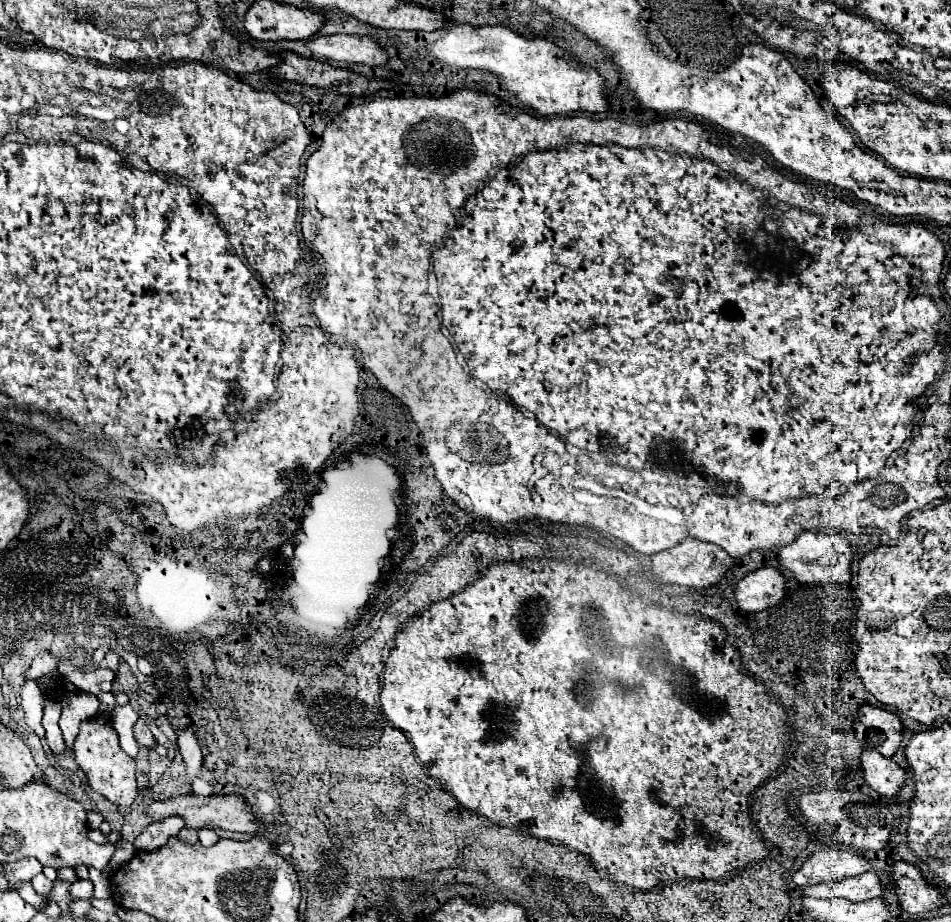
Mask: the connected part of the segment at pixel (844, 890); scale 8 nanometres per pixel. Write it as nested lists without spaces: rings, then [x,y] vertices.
[[[866,872],[848,880],[840,880],[836,884],[816,884],[812,888],[802,888],[802,892],[804,896],[814,898],[846,898],[852,902],[862,902],[882,896],[884,884],[876,872]]]

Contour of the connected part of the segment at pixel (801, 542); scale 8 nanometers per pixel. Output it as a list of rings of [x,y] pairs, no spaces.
[[[802,532],[792,544],[784,546],[778,554],[780,564],[788,576],[794,576],[802,584],[818,582],[850,582],[852,578],[852,558],[854,550],[844,536],[826,534],[826,532]]]

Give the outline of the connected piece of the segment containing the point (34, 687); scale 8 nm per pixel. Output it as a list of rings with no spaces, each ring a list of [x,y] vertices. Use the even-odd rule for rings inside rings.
[[[28,680],[22,684],[22,708],[24,708],[24,720],[32,728],[32,732],[44,740],[44,726],[42,726],[42,708],[44,708],[44,694],[40,692],[38,684],[34,680]]]

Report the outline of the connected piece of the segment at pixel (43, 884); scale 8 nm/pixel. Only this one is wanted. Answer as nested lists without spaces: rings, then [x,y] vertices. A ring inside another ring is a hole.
[[[40,874],[40,876],[36,876],[34,880],[32,880],[32,886],[34,886],[34,890],[40,894],[40,896],[46,896],[54,886],[52,886],[54,882],[52,880],[48,880],[44,874]]]

